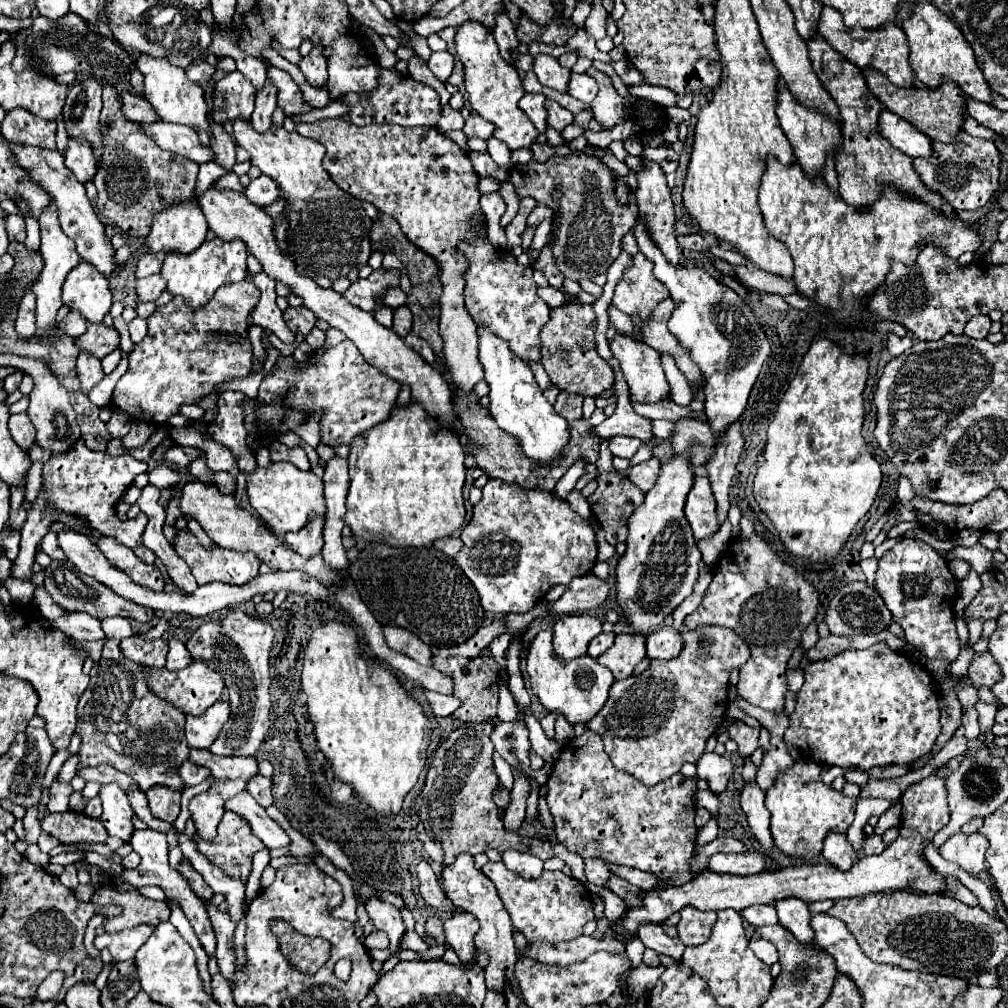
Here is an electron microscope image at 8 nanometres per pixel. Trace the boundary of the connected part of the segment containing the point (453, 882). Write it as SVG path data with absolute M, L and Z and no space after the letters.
M460 855L460 857L456 857L456 861L452 865L446 865L440 873L440 881L442 881L442 887L448 895L448 899L454 905L462 907L464 911L472 913L480 921L480 931L474 941L476 941L478 951L486 951L490 955L490 963L484 969L486 987L502 993L504 985L510 983L512 989L520 995L518 987L514 987L514 965L518 961L518 955L516 955L516 947L514 947L514 939L512 939L512 923L510 923L506 909L502 907L502 901L498 897L492 881L474 867L474 859L470 855Z

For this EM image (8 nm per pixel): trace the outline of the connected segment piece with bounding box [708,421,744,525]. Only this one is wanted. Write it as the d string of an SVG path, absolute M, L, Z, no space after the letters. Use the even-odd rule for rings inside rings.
M740 421L730 425L724 441L716 445L716 453L712 455L708 463L708 479L712 483L712 491L716 497L716 515L720 525L728 519L730 499L728 499L728 487L736 471L736 463L740 461L744 447L744 439L740 435Z

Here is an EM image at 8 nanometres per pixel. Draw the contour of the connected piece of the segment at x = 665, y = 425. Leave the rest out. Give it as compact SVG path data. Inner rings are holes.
M650 421L650 425L652 425L652 433L654 433L656 441L662 441L662 439L670 437L670 433L672 433L672 421L670 423L668 421Z

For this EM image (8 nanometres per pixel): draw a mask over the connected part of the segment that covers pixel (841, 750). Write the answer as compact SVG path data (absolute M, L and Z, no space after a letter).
M880 641L880 643L874 643L872 647L864 649L864 651L858 651L858 649L846 649L842 653L838 653L836 657L832 659L826 659L826 661L814 661L810 663L806 669L804 669L804 685L796 697L796 709L794 713L790 715L790 725L784 733L784 739L792 745L796 745L800 749L800 755L804 759L812 759L816 761L818 765L826 765L826 767L832 767L832 765L838 765L838 767L844 767L844 769L870 769L870 767L884 767L884 765L910 765L914 763L918 757L926 755L936 737L940 735L940 709L938 709L938 687L932 679L932 675L912 657L904 655L904 653L898 653L898 651L892 651L888 647L886 641Z

